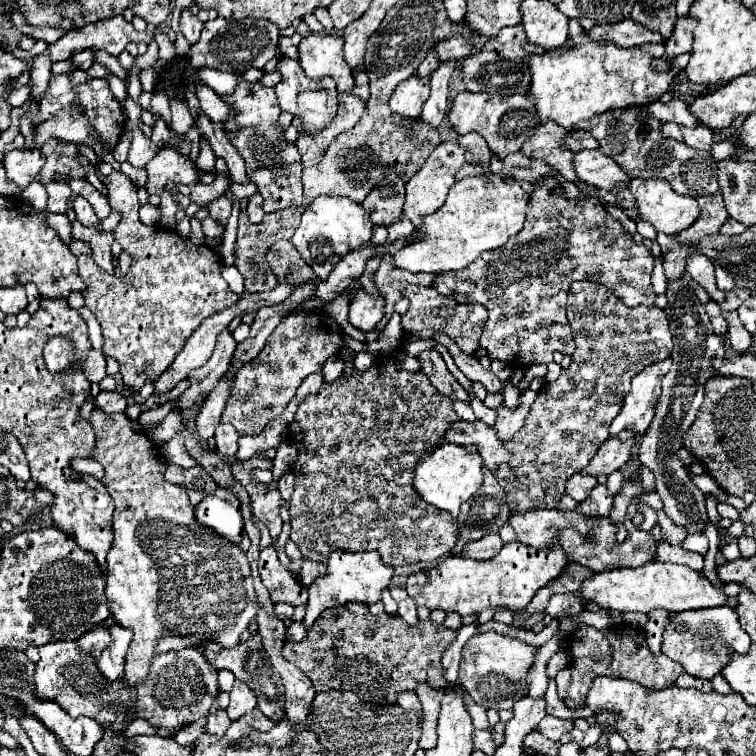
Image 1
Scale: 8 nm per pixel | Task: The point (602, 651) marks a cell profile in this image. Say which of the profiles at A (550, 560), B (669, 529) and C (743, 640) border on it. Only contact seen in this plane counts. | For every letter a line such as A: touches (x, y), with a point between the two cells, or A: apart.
A: apart
B: apart
C: touches (673, 660)

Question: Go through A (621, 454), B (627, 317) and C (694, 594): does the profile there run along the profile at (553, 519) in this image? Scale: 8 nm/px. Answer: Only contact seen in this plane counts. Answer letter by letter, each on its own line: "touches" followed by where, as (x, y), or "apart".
A: apart
B: touches (533, 511)
C: touches (625, 566)

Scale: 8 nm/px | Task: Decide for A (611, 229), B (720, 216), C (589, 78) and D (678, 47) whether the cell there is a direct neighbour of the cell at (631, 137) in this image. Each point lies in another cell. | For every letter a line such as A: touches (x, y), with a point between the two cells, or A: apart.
A: apart
B: touches (708, 193)
C: touches (607, 111)
D: apart

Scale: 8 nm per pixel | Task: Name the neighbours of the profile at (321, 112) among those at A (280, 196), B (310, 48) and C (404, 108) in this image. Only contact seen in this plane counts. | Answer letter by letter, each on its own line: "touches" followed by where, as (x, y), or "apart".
A: touches (277, 99)
B: touches (325, 77)
C: apart

